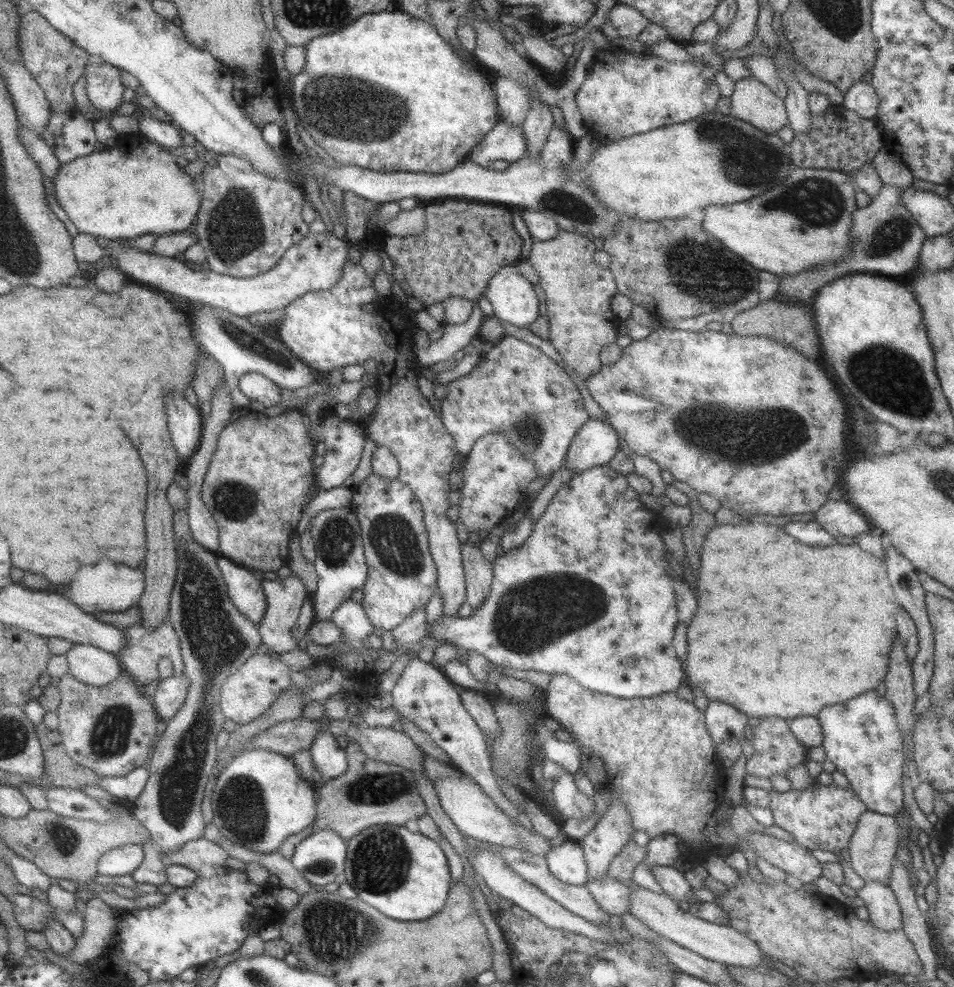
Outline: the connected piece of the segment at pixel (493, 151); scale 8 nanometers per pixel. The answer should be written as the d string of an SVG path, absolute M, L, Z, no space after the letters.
M499 120L495 126L475 144L465 159L482 166L489 167L491 161L507 160L515 162L526 156L527 141L523 135L522 125L511 125Z

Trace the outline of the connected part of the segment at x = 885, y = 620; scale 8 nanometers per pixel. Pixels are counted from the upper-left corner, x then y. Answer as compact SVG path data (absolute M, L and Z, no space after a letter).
M745 524L745 526L719 526L709 530L703 552L701 570L697 576L697 614L687 626L687 674L685 684L697 686L708 700L721 700L735 706L748 717L770 717L794 719L798 716L817 716L817 712L831 704L841 704L851 696L875 690L887 674L887 658L897 634L895 630L895 596L885 576L885 564L875 556L869 556L855 544L833 544L825 548L803 546L801 542L787 536L781 528L769 524Z

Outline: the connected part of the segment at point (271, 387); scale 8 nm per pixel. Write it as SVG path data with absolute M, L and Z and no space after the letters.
M247 371L243 376L239 376L237 387L242 392L245 402L255 401L262 409L280 404L280 388L257 372Z

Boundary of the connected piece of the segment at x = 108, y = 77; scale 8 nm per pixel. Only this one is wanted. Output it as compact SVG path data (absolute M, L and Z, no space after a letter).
M93 56L84 67L82 74L85 75L87 98L101 116L107 116L123 102L121 94L124 86L121 84L119 72L116 67Z

